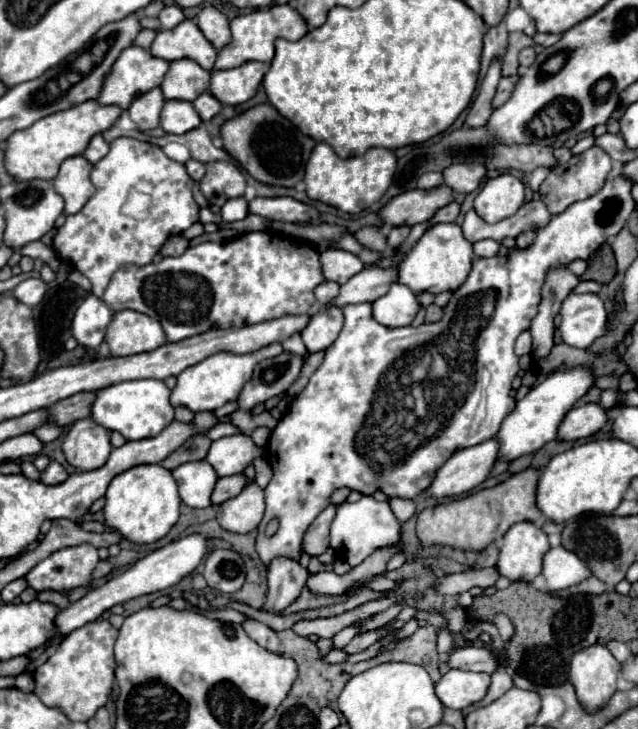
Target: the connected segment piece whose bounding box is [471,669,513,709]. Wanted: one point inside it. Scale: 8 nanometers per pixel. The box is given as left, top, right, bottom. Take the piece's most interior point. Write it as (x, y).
(501, 682)

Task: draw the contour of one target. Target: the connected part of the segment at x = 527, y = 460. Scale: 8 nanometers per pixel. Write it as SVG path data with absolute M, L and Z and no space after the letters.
M527 453L527 455L523 455L523 457L517 457L515 461L511 461L511 465L509 465L509 471L511 471L511 473L519 473L519 471L527 469L527 467L531 465L531 459L533 459L533 455L535 455L535 453Z

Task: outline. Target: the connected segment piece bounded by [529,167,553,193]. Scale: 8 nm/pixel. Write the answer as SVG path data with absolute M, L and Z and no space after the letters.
M537 167L533 173L531 173L531 179L529 179L529 187L537 193L539 185L545 181L545 177L553 171L553 167Z

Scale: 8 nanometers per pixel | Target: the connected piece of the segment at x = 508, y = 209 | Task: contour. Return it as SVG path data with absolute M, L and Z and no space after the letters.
M511 173L487 181L487 185L475 197L475 211L479 217L487 223L497 223L515 215L515 211L525 203L525 193L517 193L521 191L519 185L521 181Z

